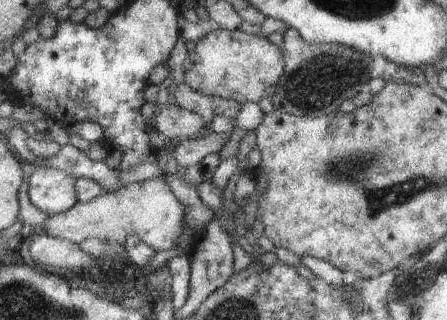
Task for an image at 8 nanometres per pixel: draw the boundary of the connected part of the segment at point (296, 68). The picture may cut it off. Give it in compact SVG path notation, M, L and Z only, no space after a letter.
M287 27L283 35L281 50L283 50L283 56L285 56L286 71L281 82L279 82L276 93L269 99L275 110L284 112L285 114L290 113L291 115L300 117L322 117L327 116L327 114L337 113L345 100L353 100L359 94L359 90L364 90L365 86L369 84L369 80L372 79L372 56L367 56L367 54L363 54L363 52L359 52L355 48L343 46L343 44L309 44L299 34L299 30L295 30L295 28Z

